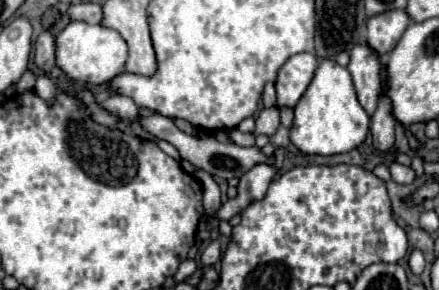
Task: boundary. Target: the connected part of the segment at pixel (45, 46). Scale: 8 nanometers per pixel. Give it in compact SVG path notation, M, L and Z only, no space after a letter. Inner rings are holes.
M46 30L36 38L34 64L44 74L50 74L50 70L54 68L54 36Z

